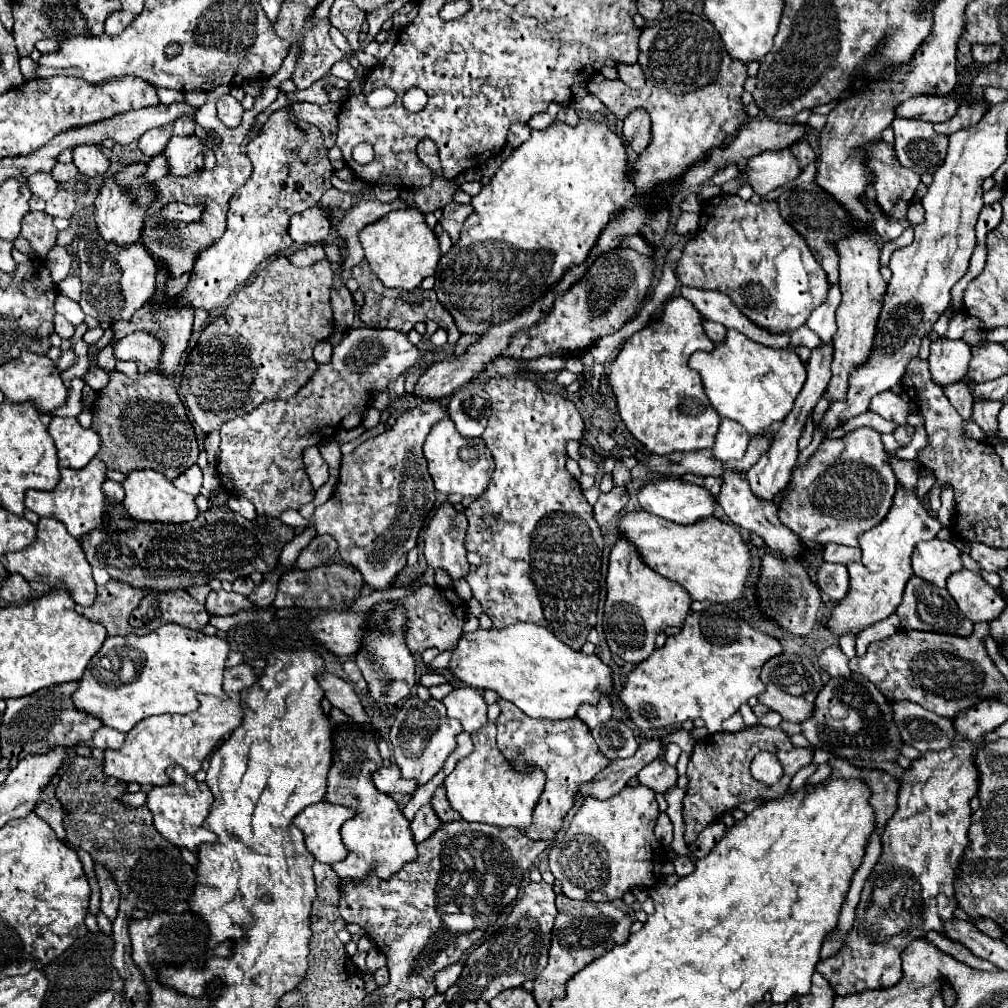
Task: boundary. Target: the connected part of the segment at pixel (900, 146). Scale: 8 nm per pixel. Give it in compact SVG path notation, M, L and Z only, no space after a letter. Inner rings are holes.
M895 119L893 131L895 151L901 165L917 171L919 175L935 173L943 165L949 137L935 133L929 121Z

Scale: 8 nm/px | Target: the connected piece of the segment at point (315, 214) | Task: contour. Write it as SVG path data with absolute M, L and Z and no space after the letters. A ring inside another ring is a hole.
M319 205L297 213L291 217L289 237L297 245L321 245L331 233L331 223L327 219L329 215Z

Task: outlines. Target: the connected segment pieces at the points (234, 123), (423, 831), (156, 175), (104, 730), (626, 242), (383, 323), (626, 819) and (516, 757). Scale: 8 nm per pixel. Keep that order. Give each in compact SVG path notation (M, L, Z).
M225 95L217 103L217 115L219 115L219 119L221 119L223 125L227 125L227 127L239 127L241 115L243 115L243 107L241 107L241 103L233 95Z
M423 805L411 821L411 831L413 831L415 841L419 843L419 841L427 839L435 829L439 829L439 825L441 825L441 821L439 821L439 817L435 817L435 811L431 809L431 805Z
M157 155L157 157L153 157L153 161L149 161L147 173L145 173L147 181L157 181L157 179L165 177L165 173L167 173L167 163L165 163L163 159L165 159L165 157Z
M101 727L95 735L93 735L93 745L99 749L121 749L125 741L125 735L117 729L111 727Z
M633 235L624 237L621 244L625 247L629 247L640 254L652 256L654 251L639 235Z
M363 259L359 265L355 265L351 269L353 279L357 279L359 289L365 295L365 305L361 307L361 321L371 325L371 327L391 327L391 329L399 329L403 333L409 333L415 323L419 321L435 321L439 327L447 329L447 333L451 333L455 327L453 317L447 313L447 309L443 309L443 305L439 305L439 299L435 297L435 291L429 289L413 289L413 291L403 291L403 289L389 289L385 287L375 273L369 269L367 261Z
M627 785L621 789L619 795L613 795L603 801L585 797L583 805L573 815L569 829L561 833L561 839L557 837L555 845L549 851L549 869L553 877L561 883L563 893L569 899L577 899L577 901L585 901L585 899L611 901L623 897L623 893L633 887L647 887L647 889L655 887L661 879L661 867L667 859L665 847L659 843L659 839L653 833L657 817L659 817L659 809L657 809L655 793L645 785L637 785L637 787Z
M503 699L499 701L499 707L501 715L497 719L497 745L499 749L503 749L503 755L515 767L537 765L547 775L545 791L535 805L533 823L525 829L525 835L533 839L555 839L555 835L563 829L567 813L573 809L577 801L579 787L591 781L609 761L607 757L603 757L603 753L599 753L599 747L595 745L591 731L577 717L563 721L529 719L523 711L519 711Z

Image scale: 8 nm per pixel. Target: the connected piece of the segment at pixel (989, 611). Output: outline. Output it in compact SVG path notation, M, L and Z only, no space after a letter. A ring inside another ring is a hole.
M961 569L951 575L947 581L947 591L959 605L961 613L967 615L967 619L973 623L989 623L997 619L1005 609L1003 597L987 581L983 581L981 575L969 569Z

